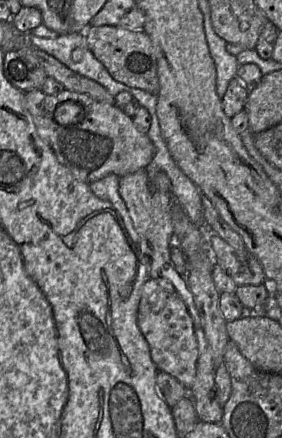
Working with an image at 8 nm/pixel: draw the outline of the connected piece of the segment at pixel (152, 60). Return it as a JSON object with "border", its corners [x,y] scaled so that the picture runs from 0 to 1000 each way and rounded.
{"border":[[[312,59],[301,68],[309,100],[394,176],[468,201],[557,215],[564,180],[557,139],[532,84],[511,71],[468,71],[422,59]]]}

